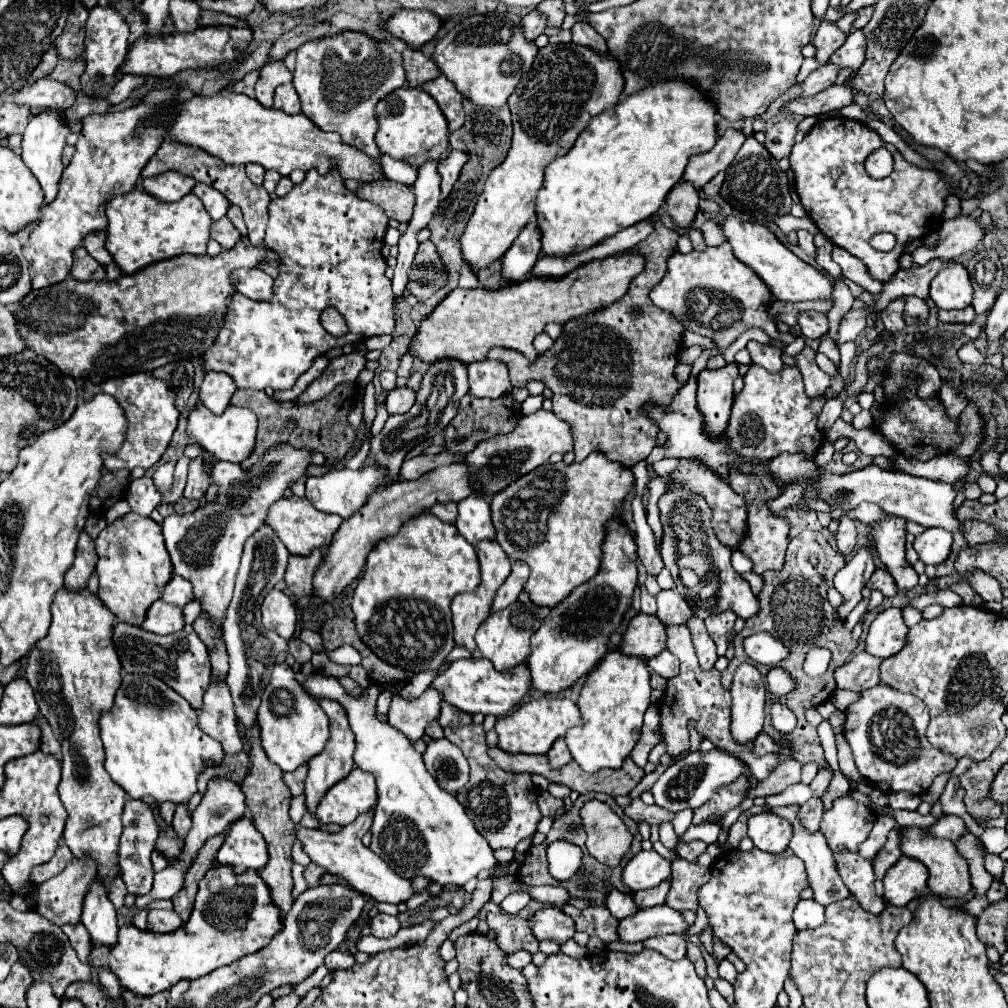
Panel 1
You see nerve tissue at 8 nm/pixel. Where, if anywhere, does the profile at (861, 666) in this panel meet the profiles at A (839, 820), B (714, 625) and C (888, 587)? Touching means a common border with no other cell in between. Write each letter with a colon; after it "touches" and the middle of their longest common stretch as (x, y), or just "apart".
A: apart
B: apart
C: apart

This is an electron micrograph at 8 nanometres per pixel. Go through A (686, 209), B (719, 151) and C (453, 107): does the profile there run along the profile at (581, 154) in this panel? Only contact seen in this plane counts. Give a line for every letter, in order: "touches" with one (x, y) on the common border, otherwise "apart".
A: touches (669, 191)
B: touches (695, 155)
C: apart

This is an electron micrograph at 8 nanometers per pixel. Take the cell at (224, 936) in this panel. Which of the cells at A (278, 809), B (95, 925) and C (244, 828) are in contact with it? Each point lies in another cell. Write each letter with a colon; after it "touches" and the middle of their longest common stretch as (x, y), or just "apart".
A: touches (270, 894)
B: touches (105, 945)
C: touches (235, 870)

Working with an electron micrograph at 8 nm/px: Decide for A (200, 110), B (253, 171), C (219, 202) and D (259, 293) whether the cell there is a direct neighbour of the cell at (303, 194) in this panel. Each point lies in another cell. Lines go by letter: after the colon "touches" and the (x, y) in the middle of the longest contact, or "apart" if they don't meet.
A: touches (327, 173)
B: apart
C: apart
D: touches (258, 300)

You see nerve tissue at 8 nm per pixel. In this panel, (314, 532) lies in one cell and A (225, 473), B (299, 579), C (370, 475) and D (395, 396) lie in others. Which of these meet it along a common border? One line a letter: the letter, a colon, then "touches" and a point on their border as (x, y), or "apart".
A: touches (269, 507)
B: touches (304, 555)
C: touches (322, 511)
D: apart

